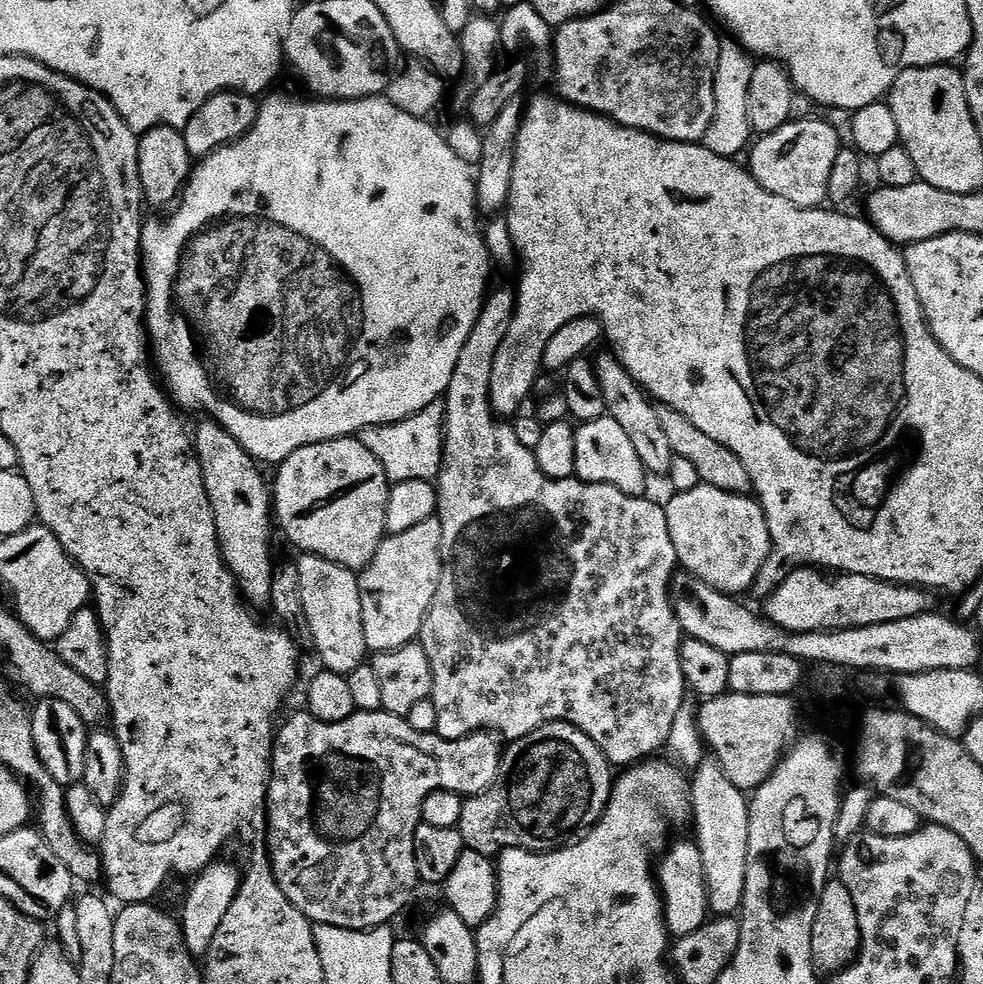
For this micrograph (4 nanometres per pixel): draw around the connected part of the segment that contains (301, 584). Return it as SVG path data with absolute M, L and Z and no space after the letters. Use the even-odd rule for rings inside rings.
M301 555L300 561L295 561L296 577L298 578L298 590L300 601L304 611L304 623L307 631L312 631L312 640L316 643L316 652L325 669L337 672L340 676L349 676L354 670L358 670L360 664L365 663L369 655L366 646L366 634L362 634L362 598L360 597L360 581L357 573L348 568L343 568L331 561L323 560L314 555Z

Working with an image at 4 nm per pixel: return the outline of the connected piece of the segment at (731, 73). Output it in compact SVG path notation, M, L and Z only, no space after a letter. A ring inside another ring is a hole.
M721 47L718 70L714 74L716 116L712 119L710 130L706 130L702 143L705 148L714 150L714 154L722 158L736 158L744 147L744 151L749 147L753 139L752 123L748 120L748 107L750 106L750 78L754 78L755 69L753 57L743 48Z

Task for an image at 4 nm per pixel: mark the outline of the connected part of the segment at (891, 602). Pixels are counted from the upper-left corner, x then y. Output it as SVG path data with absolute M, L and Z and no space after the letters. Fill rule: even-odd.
M797 568L774 594L766 597L762 612L768 623L783 632L837 632L929 615L935 609L935 599L931 591L911 588L909 584L887 584L858 574L825 574L814 568Z

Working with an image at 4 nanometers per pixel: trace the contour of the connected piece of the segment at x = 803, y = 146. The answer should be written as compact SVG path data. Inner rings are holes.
M796 118L778 130L763 133L751 145L750 171L770 194L778 194L778 198L786 198L786 202L794 202L799 208L818 208L827 201L830 169L841 147L842 141L834 125L824 120Z

